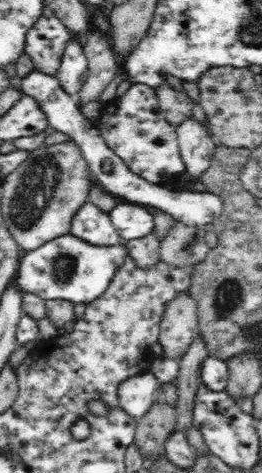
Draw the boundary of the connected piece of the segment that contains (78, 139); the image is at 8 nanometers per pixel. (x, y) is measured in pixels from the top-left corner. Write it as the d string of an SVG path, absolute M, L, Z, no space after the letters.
M35 66L34 70L22 79L21 88L23 95L36 100L43 110L43 114L47 116L50 129L70 136L74 144L80 147L94 182L104 192L112 196L120 196L128 203L158 208L188 226L203 227L205 224L213 223L217 216L221 215L223 211L222 199L208 190L198 192L168 189L161 184L151 183L138 176L138 173L132 172L128 165L106 144L100 129L80 112L76 100L63 91L59 80L54 75L45 73Z

